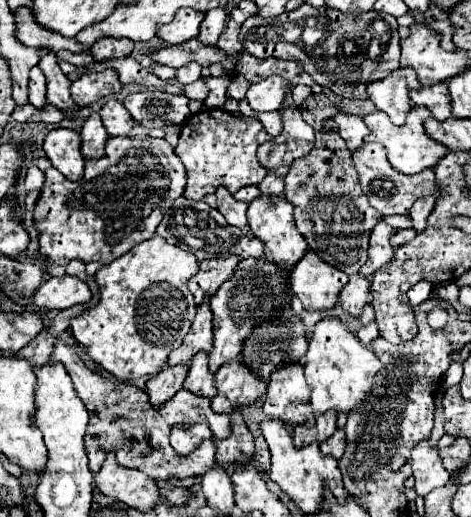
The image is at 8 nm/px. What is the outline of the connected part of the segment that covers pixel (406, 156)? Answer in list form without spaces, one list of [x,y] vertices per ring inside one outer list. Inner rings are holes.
[[[412,107],[410,113],[408,113],[406,123],[400,125],[400,127],[396,127],[388,117],[384,117],[382,111],[372,111],[372,113],[364,115],[362,119],[370,129],[370,139],[378,141],[378,143],[382,143],[386,147],[390,165],[394,169],[406,173],[406,175],[414,175],[414,173],[420,173],[426,167],[434,167],[438,163],[438,159],[448,153],[448,149],[442,143],[436,143],[434,139],[428,139],[426,131],[422,127],[428,117],[430,117],[428,107]]]

